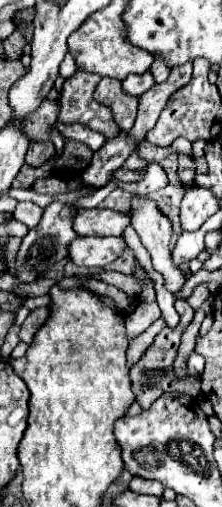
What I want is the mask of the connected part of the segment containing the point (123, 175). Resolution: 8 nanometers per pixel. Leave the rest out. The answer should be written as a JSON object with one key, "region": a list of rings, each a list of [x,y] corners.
{"region":[[[118,168],[116,174],[112,174],[112,178],[120,180],[120,182],[138,182],[144,176],[144,172],[132,172],[128,168]]]}

